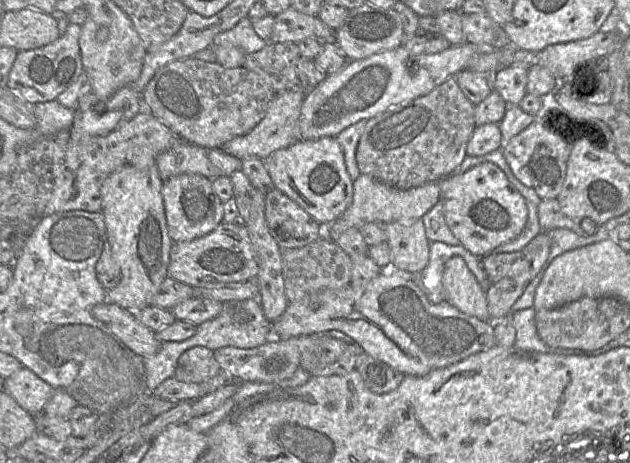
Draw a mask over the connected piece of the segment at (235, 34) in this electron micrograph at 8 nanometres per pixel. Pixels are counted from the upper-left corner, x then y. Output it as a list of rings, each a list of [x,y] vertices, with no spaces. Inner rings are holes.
[[[250,18],[241,19],[232,29],[217,34],[211,48],[215,46],[234,46],[245,54],[254,53],[267,45],[253,29]]]

